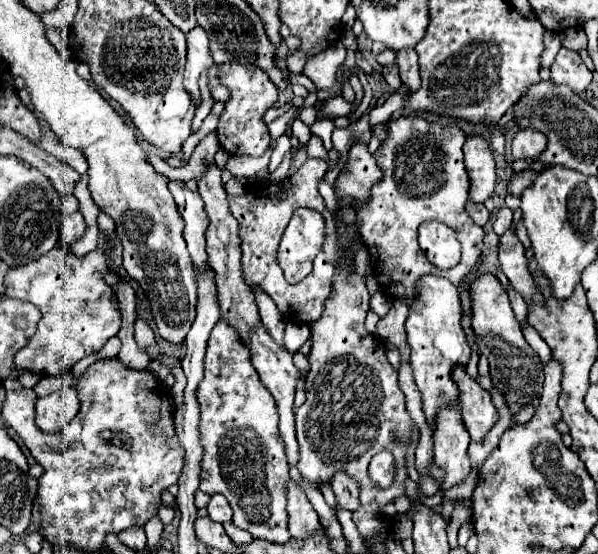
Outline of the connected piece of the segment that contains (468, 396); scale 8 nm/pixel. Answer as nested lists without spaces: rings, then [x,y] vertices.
[[[453,366],[453,382],[461,390],[461,414],[471,440],[481,440],[491,426],[499,420],[499,412],[491,402],[487,390],[483,390],[463,366]]]

